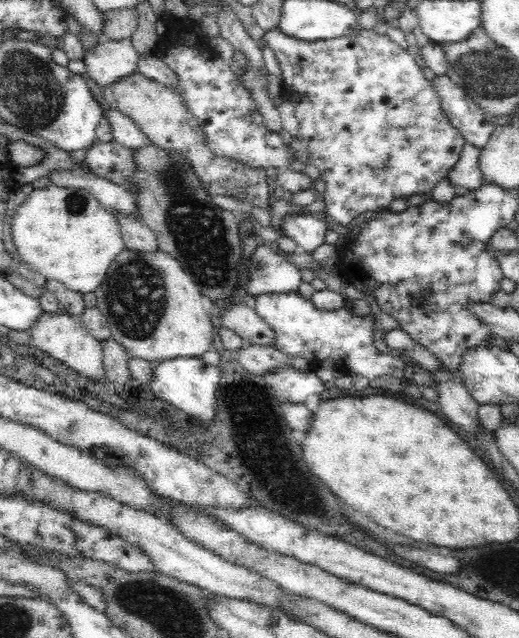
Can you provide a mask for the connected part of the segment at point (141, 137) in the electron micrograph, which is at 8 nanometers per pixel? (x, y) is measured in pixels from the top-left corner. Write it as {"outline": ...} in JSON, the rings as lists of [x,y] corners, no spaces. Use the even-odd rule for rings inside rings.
{"outline":[[[106,109],[106,119],[110,121],[112,125],[112,135],[114,135],[114,143],[120,143],[122,147],[134,151],[134,153],[140,153],[140,149],[144,145],[148,145],[148,137],[138,129],[138,125],[122,115],[122,111],[116,111],[116,109]]]}

